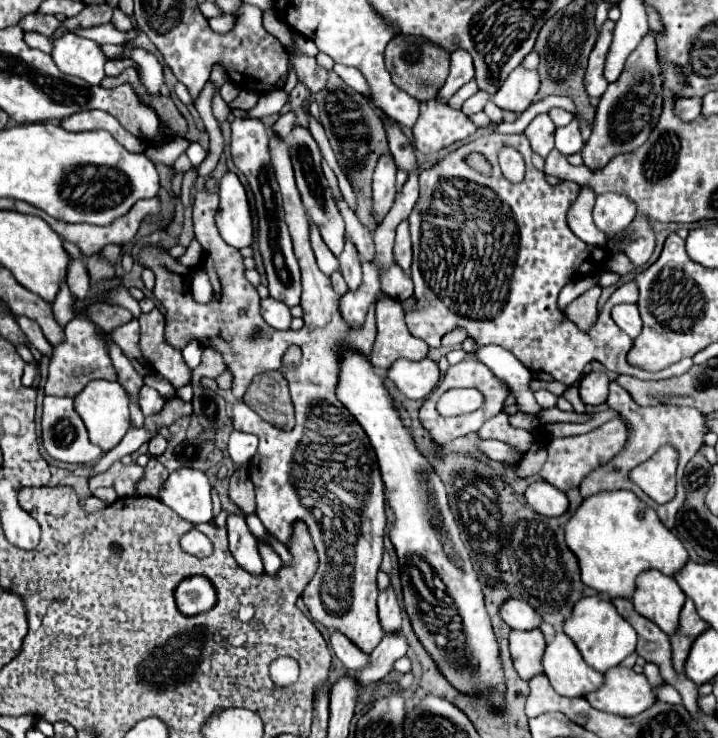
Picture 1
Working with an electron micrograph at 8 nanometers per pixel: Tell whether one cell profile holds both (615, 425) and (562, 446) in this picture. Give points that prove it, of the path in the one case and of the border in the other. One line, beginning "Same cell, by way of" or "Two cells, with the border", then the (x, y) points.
Same cell, by way of (568, 443)

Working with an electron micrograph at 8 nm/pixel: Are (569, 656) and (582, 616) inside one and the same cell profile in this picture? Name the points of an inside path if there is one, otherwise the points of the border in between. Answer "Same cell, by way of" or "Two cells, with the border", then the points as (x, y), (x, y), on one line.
Two cells, with the border (560, 630), (573, 640), (585, 663), (599, 671), (599, 673), (604, 674)

